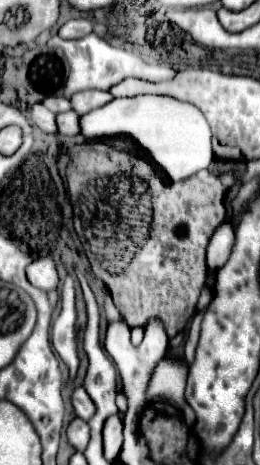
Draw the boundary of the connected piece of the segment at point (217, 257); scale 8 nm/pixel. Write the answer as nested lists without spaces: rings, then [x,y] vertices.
[[[224,222],[214,230],[206,250],[206,264],[210,270],[220,270],[228,262],[234,240],[234,226],[230,226],[230,222]]]

